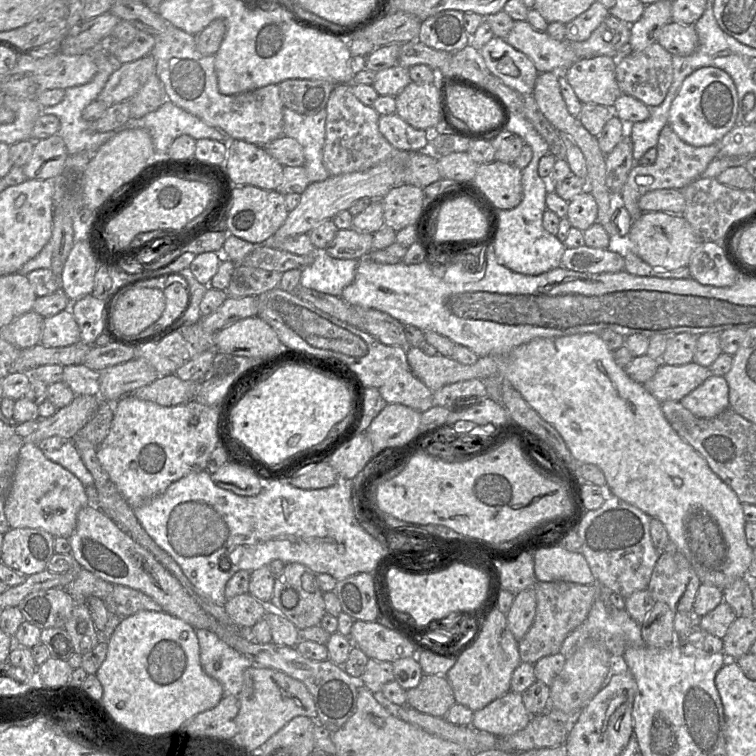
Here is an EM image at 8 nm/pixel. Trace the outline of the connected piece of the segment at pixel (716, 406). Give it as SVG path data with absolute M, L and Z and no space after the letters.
M710 375L680 403L699 418L714 418L730 408L728 383L724 376Z

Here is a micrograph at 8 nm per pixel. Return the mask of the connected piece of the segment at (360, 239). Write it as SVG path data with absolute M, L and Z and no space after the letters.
M354 228L337 231L325 251L334 258L360 259L372 251L373 234L362 233Z

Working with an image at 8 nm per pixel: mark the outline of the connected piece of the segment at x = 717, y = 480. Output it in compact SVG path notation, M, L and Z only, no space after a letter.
M588 332L552 338L536 338L530 342L515 347L507 355L482 356L472 365L462 364L452 357L440 354L429 356L419 347L409 347L407 349L407 360L413 373L433 392L445 385L462 380L474 378L485 379L489 376L501 376L506 382L510 383L521 393L523 398L545 421L550 423L559 432L576 461L594 464L602 470L607 482L607 495L613 494L625 502L639 508L651 518L657 518L660 520L668 532L669 539L676 545L677 550L689 561L701 584L713 585L723 590L735 580L747 576L753 557L753 548L747 544L745 537L744 529L746 521L744 518L742 503L732 488L711 470L707 461L671 427L663 414L661 402L659 402L643 384L633 381L627 375L624 368L620 367L615 362L613 352L614 351L611 351L608 348L598 334Z

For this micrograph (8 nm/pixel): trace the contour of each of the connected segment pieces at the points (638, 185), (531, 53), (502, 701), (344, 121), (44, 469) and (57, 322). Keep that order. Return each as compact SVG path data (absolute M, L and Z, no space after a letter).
M666 124L660 132L656 148L656 161L648 166L636 163L621 190L623 206L627 209L633 221L643 213L638 205L641 196L657 189L682 189L698 179L707 166L718 156L719 143L715 142L700 147L692 146L680 139L672 127Z
M527 20L514 21L505 40L527 55L539 73L564 73L579 59L571 49L571 42L579 41L553 39L546 31L534 29Z
M509 691L474 712L471 726L497 737L505 737L524 729L532 715L526 709L522 694Z
M336 84L330 94L326 105L326 136L323 148L323 164L329 176L344 173L364 171L380 164L388 157L392 157L398 151L381 134L378 127L380 115L372 106L363 104L352 92L350 84Z
M25 442L4 506L10 528L40 528L54 537L69 538L76 528L78 512L88 505L85 487L66 468L46 458L37 444Z
M70 309L44 319L40 341L44 346L68 347L80 342L80 330Z

